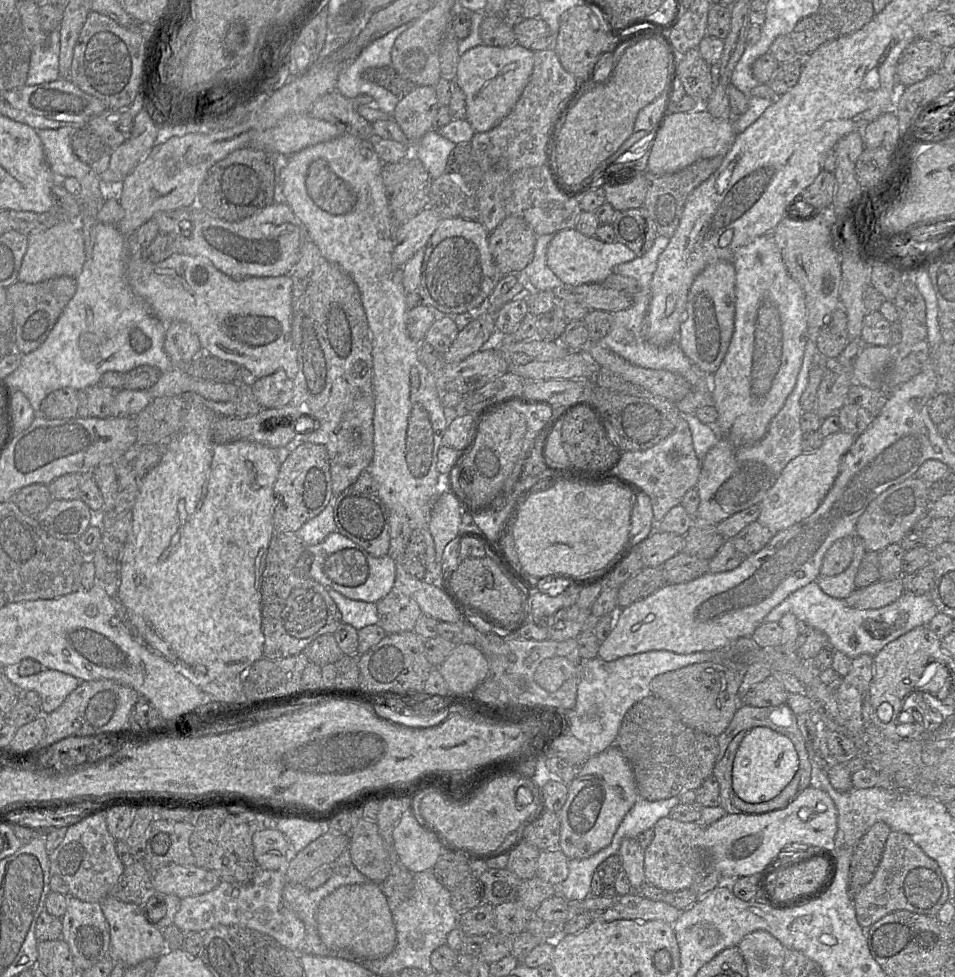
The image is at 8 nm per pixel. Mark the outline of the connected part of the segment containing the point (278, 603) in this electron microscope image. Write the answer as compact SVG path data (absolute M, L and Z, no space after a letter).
M275 532L262 574L263 656L282 659L301 653L323 634L334 634L342 614L326 588L309 575L312 563L303 541L295 532Z

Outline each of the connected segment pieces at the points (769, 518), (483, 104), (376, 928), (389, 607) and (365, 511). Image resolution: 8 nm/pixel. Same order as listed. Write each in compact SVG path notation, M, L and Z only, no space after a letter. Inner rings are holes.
M838 431L825 437L818 450L802 453L792 459L759 503L760 514L757 521L775 534L813 514L832 488L842 459L855 439L856 436L852 434Z
M517 43L507 47L480 44L460 56L454 83L465 94L465 119L475 133L493 129L512 111L530 80L533 67L534 52Z
M378 883L343 885L324 897L317 909L319 937L330 949L347 950L357 959L388 956L395 948L397 934L387 898Z
M398 588L376 603L380 625L387 634L414 631L422 611L418 603Z
M353 485L335 497L334 521L337 531L364 548L372 556L381 557L389 554L390 514L384 501L377 494L354 489Z

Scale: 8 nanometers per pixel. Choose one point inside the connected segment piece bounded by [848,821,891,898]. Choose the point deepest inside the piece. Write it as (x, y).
(867, 853)

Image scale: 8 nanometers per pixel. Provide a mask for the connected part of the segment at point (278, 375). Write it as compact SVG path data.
M284 370L257 378L251 385L254 396L263 409L281 407L291 403L293 397L293 379Z

